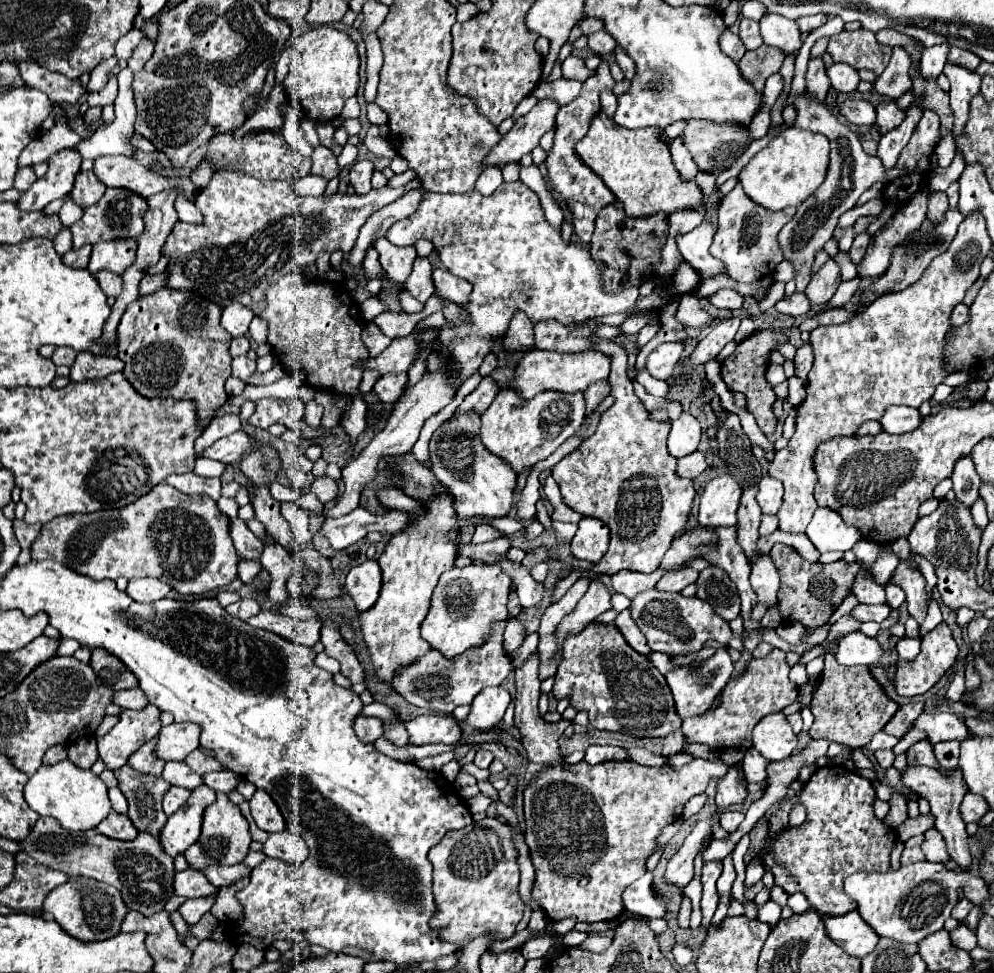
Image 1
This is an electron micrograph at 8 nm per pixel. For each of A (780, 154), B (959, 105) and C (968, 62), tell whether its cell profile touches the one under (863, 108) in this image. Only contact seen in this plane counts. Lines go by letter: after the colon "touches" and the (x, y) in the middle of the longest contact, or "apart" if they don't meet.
A: apart
B: apart
C: apart

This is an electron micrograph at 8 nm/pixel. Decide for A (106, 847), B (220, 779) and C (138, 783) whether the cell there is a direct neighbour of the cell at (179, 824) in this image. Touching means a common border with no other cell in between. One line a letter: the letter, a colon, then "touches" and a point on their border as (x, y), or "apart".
A: touches (162, 850)
B: touches (209, 787)
C: touches (161, 828)

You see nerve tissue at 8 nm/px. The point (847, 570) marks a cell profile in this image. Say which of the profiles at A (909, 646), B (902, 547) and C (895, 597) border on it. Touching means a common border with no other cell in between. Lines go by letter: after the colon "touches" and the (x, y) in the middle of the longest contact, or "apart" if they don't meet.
A: apart
B: apart
C: apart

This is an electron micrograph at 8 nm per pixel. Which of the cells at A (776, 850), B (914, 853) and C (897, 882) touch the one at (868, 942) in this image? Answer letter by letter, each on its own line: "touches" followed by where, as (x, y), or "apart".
A: touches (837, 915)
B: apart
C: touches (867, 923)

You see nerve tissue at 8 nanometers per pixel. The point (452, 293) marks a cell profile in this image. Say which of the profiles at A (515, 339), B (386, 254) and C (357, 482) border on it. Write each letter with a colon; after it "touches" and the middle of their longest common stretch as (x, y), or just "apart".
A: apart
B: apart
C: touches (463, 279)

